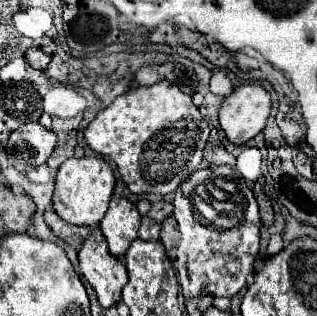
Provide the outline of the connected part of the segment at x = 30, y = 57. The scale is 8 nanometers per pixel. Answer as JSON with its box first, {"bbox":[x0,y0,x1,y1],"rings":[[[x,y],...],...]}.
{"bbox":[25,47,51,69],"rings":[[[37,47],[27,49],[25,59],[29,61],[29,65],[31,65],[33,69],[47,69],[47,65],[51,63],[51,55],[43,53],[43,51],[41,51],[41,49],[37,49]]]}

